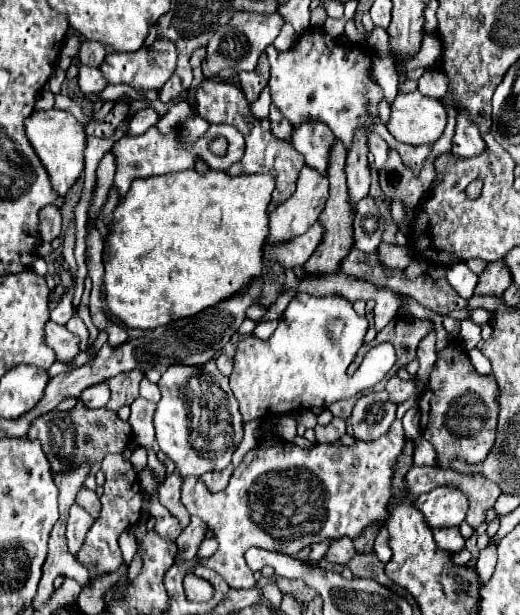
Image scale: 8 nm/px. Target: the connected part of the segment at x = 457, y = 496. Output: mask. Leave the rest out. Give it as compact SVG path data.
M438 486L432 492L420 494L414 506L424 514L430 528L448 528L460 526L468 510L468 498L456 486Z

